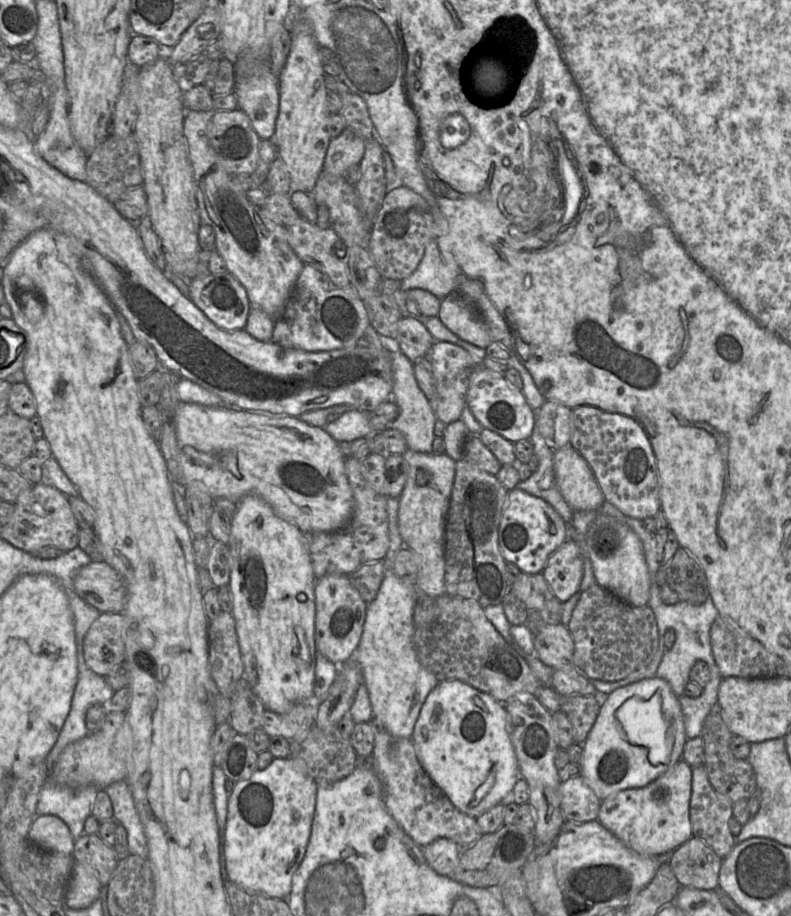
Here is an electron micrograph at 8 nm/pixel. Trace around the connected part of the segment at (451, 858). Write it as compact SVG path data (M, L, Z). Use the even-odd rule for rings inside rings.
M439 838L421 846L428 865L441 876L448 876L457 867L462 848L448 838Z

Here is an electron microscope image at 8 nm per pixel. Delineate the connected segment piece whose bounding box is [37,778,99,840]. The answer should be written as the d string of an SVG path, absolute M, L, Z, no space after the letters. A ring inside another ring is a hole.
M48 781L43 785L37 805L37 815L54 815L69 828L74 840L84 834L84 824L91 815L98 788L70 788Z

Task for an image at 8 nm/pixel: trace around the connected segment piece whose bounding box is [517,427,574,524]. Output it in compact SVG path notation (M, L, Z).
M536 427L529 440L533 444L539 465L528 479L520 481L517 487L549 503L566 523L572 524L574 511L566 503L555 483L554 450L548 447Z

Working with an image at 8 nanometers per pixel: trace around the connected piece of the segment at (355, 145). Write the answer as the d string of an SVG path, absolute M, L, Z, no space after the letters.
M346 129L342 134L331 138L323 163L322 171L334 176L343 176L347 170L359 165L366 150L366 141L354 134L351 130Z

